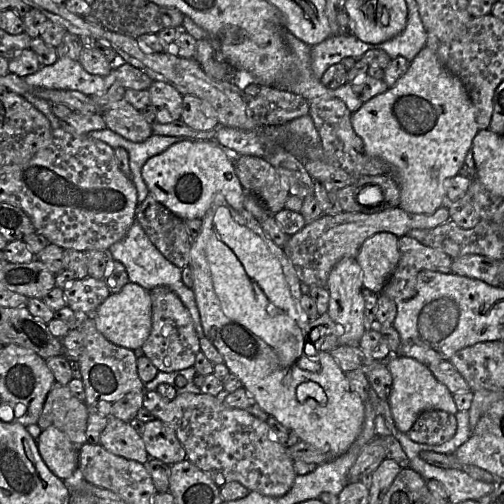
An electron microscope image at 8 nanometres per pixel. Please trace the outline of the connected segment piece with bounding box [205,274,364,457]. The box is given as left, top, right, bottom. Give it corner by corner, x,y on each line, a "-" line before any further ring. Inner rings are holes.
211,274
210,277
208,275
208,287
211,294
208,294
207,298
217,332
212,332
212,329
211,332
206,331
205,337
221,353
224,358
224,364
230,372
241,380
243,387
253,395
259,406
267,414
277,419
286,427
294,430
301,441
309,443
323,452
331,453
335,457
346,453
361,432
364,421
364,405
359,395
351,391
345,371
339,367
331,354
328,351
317,351
314,355
306,355
319,363
320,368
318,371
311,372
298,368
295,365
283,367
279,362
277,353
272,347
257,336
248,326
240,321
228,318
224,314
219,298
214,290
-
306,381
313,381
319,384
324,391
325,399
306,399
305,401
297,399
295,387

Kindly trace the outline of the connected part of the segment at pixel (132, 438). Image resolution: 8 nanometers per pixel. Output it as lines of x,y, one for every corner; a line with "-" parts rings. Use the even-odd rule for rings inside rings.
109,416
108,423
100,435
100,445
113,454
142,464
150,458
141,434
128,422
114,416

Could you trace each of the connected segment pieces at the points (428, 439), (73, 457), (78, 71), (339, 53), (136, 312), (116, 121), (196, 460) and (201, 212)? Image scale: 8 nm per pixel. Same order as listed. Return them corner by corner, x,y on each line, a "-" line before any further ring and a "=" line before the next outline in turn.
427,410
418,416
406,435
415,443
442,445
448,442
456,431
455,415
443,410
=
50,427
42,430
36,442
42,459
53,474
62,480
77,476
79,446
65,433
=
58,57
53,64
42,65
35,73
23,78
31,86
76,90
87,96
103,92
111,79
88,73
78,60
68,57
=
351,33
331,35
326,40
311,46
311,67
319,80
333,64
345,57
359,59
366,51
376,49
375,44
361,41
=
128,282
117,293
111,293
92,317
97,330
110,342
132,350
140,350
151,331
151,297
149,290
=
125,99
102,113
106,127
132,142
143,142
153,134
152,124
=
156,390
145,393
143,408
174,428
177,438
186,450
186,459
208,474
219,486
227,482
239,482
250,491
256,491
266,496
281,497
292,487
295,477
294,461
288,454
288,448
273,438
266,421
249,412
229,407
221,397
210,394
182,393
168,400
=
186,138
149,158
142,167
142,178
154,198
184,220
203,218
217,194
222,194
234,210
241,211
244,189
233,166
238,155
242,154
228,153
216,140

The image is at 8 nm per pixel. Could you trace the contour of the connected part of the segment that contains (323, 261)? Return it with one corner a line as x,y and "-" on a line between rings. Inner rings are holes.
399,206
373,213
323,214
317,220
307,223
300,231
291,235
283,247
283,252
291,261
296,275
302,283
326,288
332,268
343,258
355,259
362,243
370,236
380,232
388,232
400,238
412,229
435,228
449,221
449,210
445,206
441,206
431,214
410,213

